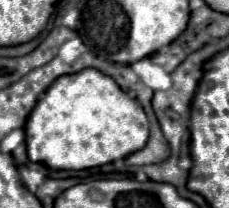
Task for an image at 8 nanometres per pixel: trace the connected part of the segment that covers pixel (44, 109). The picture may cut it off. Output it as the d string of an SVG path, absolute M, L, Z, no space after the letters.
M82 69L72 75L58 77L46 93L40 97L26 121L26 149L30 161L44 163L50 169L90 169L124 159L134 151L140 151L148 141L148 117L142 105L126 91L122 91L116 81L98 69Z

